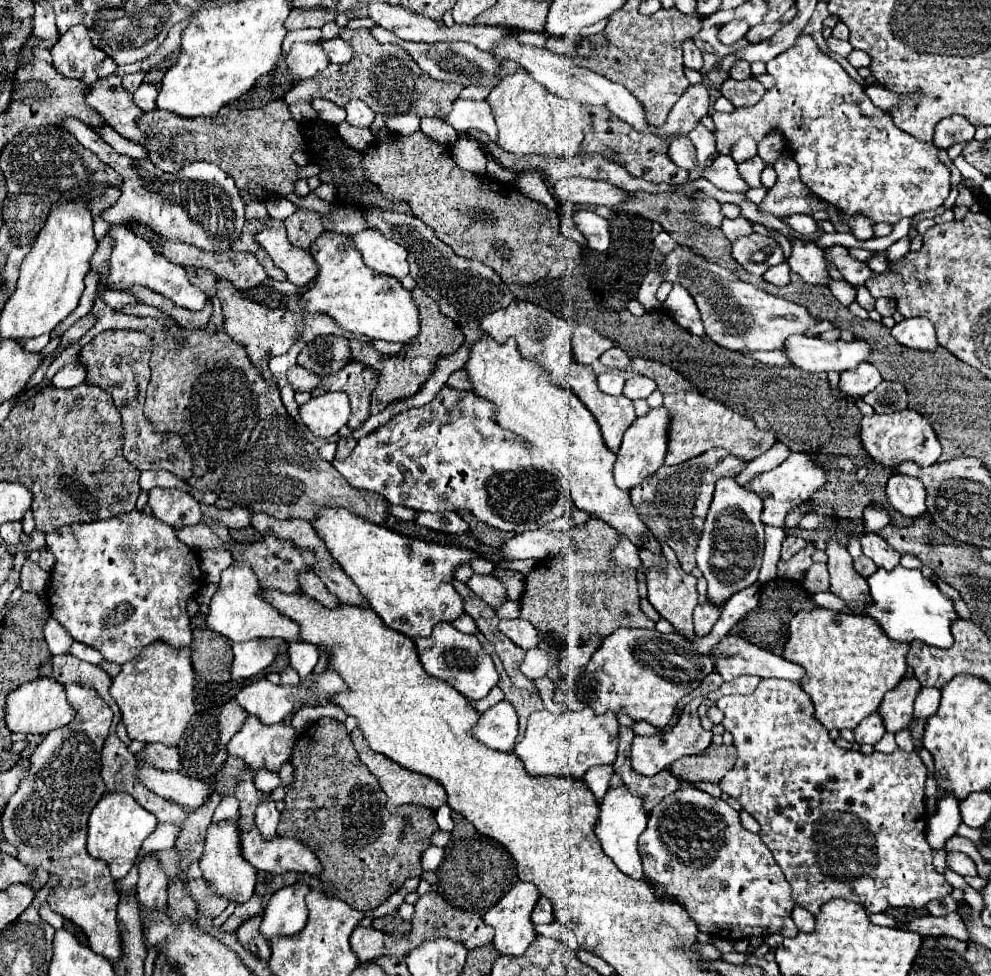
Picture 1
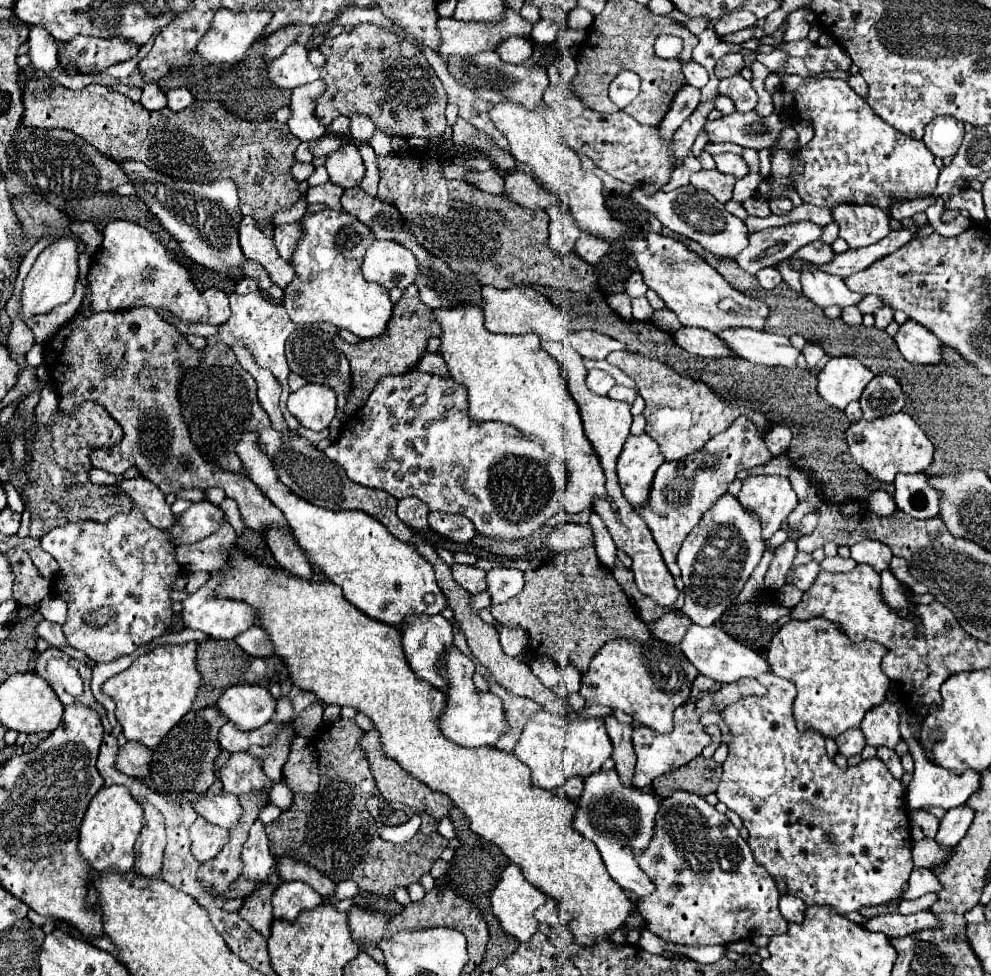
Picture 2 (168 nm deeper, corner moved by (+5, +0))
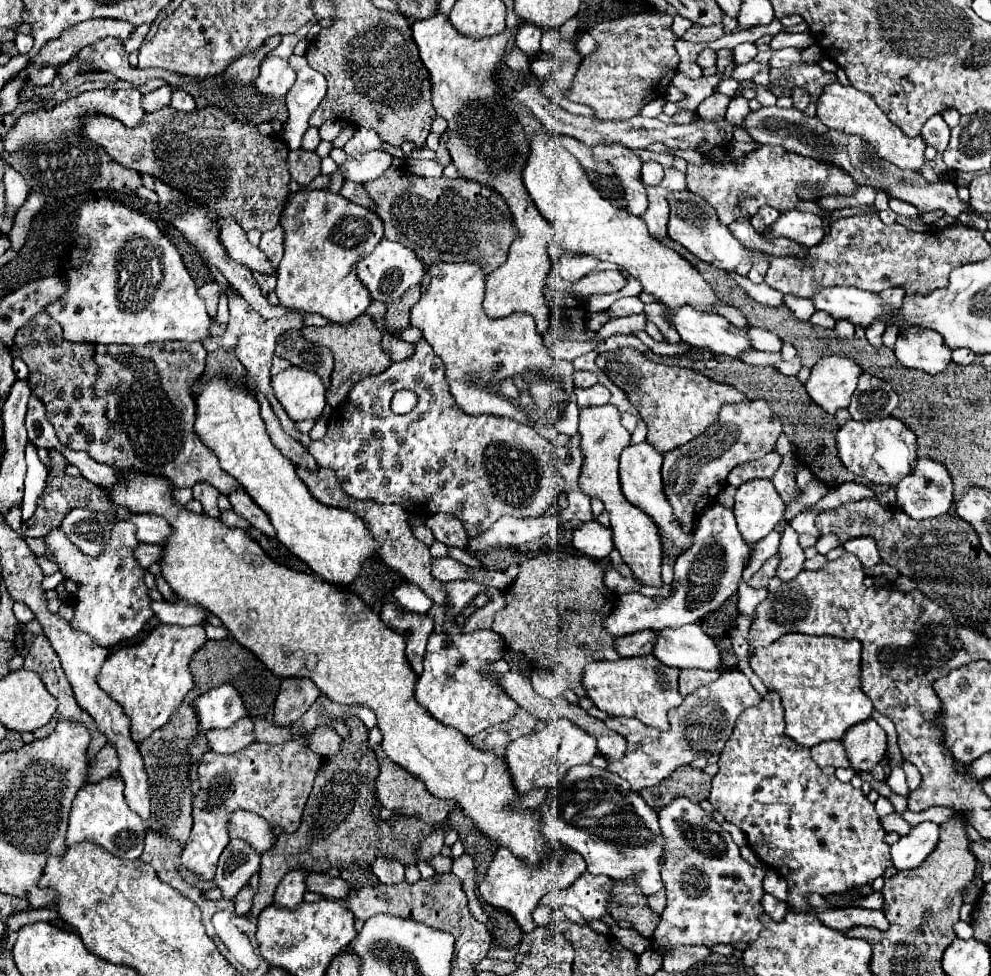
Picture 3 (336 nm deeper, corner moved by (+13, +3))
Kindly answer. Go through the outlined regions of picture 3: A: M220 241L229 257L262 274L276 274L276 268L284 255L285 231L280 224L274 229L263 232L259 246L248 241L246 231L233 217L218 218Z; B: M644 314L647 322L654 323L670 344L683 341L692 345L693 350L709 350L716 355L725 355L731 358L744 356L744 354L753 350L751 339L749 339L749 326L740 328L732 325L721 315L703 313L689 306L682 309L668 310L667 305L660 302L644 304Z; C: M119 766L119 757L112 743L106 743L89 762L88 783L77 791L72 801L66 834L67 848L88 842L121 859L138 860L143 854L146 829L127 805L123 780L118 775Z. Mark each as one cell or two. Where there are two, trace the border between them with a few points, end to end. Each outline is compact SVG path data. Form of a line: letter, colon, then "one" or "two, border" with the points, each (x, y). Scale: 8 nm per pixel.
A: two, border (259, 246), (258, 248), (275, 268)
B: two, border (670, 310), (666, 317), (676, 330), (680, 340)
C: two, border (117, 775), (114, 774), (96, 782), (88, 782)

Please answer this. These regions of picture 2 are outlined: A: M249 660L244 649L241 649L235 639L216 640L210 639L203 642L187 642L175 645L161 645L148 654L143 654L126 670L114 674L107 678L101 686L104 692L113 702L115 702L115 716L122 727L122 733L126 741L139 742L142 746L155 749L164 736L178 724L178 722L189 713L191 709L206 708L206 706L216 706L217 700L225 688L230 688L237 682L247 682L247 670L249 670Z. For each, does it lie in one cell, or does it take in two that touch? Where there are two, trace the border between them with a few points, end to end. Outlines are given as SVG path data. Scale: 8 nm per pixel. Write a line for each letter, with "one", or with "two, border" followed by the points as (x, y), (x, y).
A: two, border (198, 643), (195, 654), (195, 667), (200, 677), (198, 690), (191, 705), (192, 708)

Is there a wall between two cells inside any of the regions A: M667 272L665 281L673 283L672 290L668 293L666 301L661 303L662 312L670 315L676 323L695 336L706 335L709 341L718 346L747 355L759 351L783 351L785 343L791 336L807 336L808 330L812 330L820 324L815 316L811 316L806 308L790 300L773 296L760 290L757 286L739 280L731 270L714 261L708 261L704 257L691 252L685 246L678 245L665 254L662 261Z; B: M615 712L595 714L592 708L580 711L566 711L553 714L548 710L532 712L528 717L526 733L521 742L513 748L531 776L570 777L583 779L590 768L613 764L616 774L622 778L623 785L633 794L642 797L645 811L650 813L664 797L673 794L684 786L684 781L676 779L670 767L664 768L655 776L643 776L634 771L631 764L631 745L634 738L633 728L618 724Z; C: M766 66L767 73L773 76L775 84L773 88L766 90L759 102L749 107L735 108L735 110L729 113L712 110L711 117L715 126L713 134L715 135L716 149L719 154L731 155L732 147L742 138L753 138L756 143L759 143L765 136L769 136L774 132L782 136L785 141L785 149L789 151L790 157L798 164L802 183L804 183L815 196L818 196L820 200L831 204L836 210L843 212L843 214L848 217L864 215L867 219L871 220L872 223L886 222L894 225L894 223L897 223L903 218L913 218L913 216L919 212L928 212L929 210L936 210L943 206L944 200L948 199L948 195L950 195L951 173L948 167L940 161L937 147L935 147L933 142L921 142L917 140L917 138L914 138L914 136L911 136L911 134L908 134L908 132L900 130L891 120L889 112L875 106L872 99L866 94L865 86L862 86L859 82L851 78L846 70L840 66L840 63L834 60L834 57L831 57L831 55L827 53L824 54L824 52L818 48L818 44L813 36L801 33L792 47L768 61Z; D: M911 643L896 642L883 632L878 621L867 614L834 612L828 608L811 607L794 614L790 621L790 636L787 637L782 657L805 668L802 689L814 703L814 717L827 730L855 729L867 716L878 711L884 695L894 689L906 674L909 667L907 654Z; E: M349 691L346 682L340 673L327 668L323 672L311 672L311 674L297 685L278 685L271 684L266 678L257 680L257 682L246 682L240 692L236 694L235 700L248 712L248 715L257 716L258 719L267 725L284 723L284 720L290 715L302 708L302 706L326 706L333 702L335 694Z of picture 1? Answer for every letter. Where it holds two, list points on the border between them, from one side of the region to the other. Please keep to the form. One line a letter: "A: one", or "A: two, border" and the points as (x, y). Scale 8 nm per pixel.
A: two, border (673, 283), (680, 283), (695, 301), (705, 334)
B: two, border (621, 727), (618, 730), (618, 745), (613, 763)
C: one
D: one
E: one

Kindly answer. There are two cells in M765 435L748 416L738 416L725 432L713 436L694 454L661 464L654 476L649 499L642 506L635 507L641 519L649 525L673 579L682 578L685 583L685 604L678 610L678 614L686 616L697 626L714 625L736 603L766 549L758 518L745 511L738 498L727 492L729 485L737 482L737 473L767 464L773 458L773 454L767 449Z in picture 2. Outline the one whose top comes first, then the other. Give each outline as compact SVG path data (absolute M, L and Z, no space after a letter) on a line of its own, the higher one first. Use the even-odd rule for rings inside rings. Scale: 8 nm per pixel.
M738 416L725 432L713 436L694 454L681 460L665 461L659 466L649 499L642 506L636 506L635 511L649 525L673 579L682 577L677 557L683 541L696 528L705 512L728 493L729 485L737 482L737 473L767 464L773 458L773 454L767 449L765 435L748 416Z
M725 493L713 507L705 512L696 528L689 533L679 549L677 564L682 571L682 581L685 583L685 604L681 610L678 610L678 614L686 616L692 624L697 626L714 625L716 620L720 619L722 614L736 603L745 583L761 561L765 549L758 518L749 511L745 511L738 498Z

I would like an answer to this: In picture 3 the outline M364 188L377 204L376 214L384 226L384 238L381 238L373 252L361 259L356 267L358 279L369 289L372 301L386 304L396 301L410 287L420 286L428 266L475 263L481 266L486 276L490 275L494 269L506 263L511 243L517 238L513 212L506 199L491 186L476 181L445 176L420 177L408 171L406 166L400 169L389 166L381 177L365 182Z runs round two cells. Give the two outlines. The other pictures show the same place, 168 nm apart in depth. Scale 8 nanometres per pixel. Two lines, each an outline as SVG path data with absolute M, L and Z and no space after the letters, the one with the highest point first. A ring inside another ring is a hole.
M389 166L378 179L365 182L364 188L377 204L376 214L383 222L384 238L414 251L427 267L443 263L475 263L487 276L506 263L511 243L517 238L513 212L506 199L491 186L476 181L445 176L420 177L408 171L406 166L400 169Z
M381 238L373 252L361 259L356 267L358 279L369 289L372 301L382 301L386 304L396 301L410 287L420 286L426 271L427 266L417 258L414 251L385 238Z

